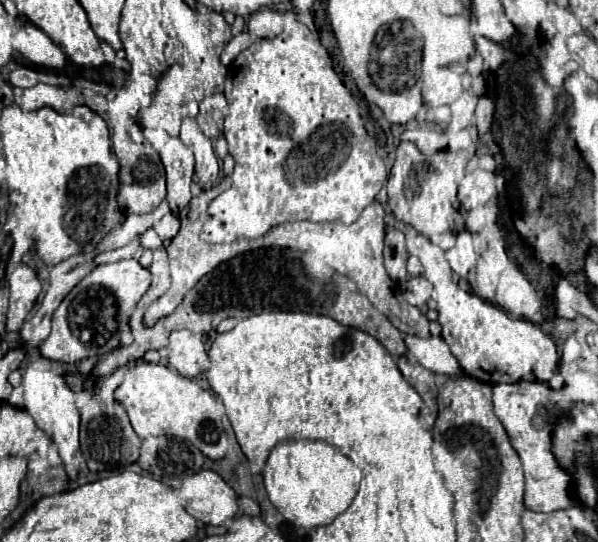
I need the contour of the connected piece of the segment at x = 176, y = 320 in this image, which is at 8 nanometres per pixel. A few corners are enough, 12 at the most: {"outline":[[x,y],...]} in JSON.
{"outline":[[258,248],[202,276],[154,326],[136,306],[114,366],[260,310],[324,314],[396,356],[402,334],[346,276],[312,280],[292,248]]}

